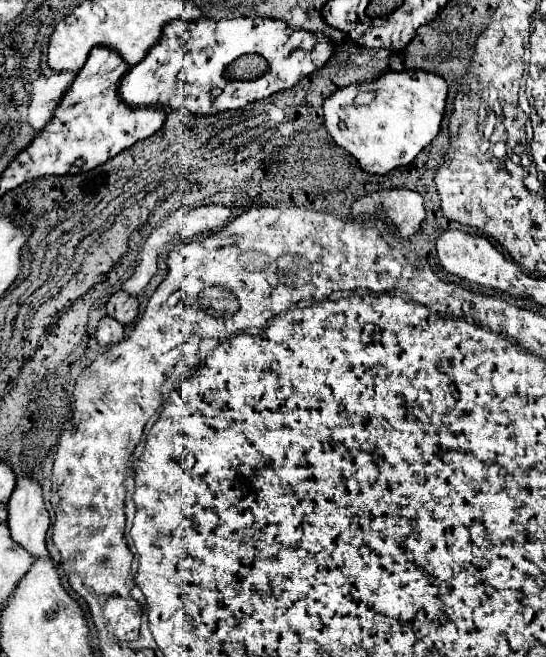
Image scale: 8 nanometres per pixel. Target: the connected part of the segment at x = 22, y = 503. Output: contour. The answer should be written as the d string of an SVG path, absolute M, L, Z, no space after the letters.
M27 477L17 479L9 499L9 529L13 541L33 557L51 557L45 535L51 525L49 513L41 497L41 485Z

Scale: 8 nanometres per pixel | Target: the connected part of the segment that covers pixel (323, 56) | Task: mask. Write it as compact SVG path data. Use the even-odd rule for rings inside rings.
M201 17L197 21L171 21L167 25L167 31L163 31L161 41L151 47L147 57L125 73L125 77L121 79L121 85L119 85L119 95L125 103L129 103L133 107L143 107L143 105L163 105L169 109L185 107L199 115L215 115L215 113L221 113L227 109L241 109L247 103L253 103L253 101L265 99L277 91L289 89L295 83L299 83L303 77L307 77L309 73L315 73L317 69L321 69L321 65L325 65L325 61L329 61L329 57L333 57L333 47L321 47L327 43L329 43L329 39L323 37L321 33L311 33L305 29L295 31L285 21L269 19L269 17L255 17L255 19L251 19L251 17L233 17L233 19ZM245 53L263 55L269 61L269 71L253 81L229 77L225 73L225 69L229 67L229 63L233 63L237 57L245 55Z

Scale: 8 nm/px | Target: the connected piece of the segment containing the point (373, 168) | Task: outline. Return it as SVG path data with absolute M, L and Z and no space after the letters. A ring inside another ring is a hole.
M419 69L409 71L385 71L365 85L347 85L325 99L325 127L339 147L349 151L367 173L385 175L395 167L409 165L437 135L441 129L447 101L447 83L443 77Z

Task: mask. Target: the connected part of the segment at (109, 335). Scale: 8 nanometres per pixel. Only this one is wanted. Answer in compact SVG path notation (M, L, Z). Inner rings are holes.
M103 317L99 321L99 329L95 333L99 345L115 345L123 339L123 325L119 321L113 321L113 317Z

